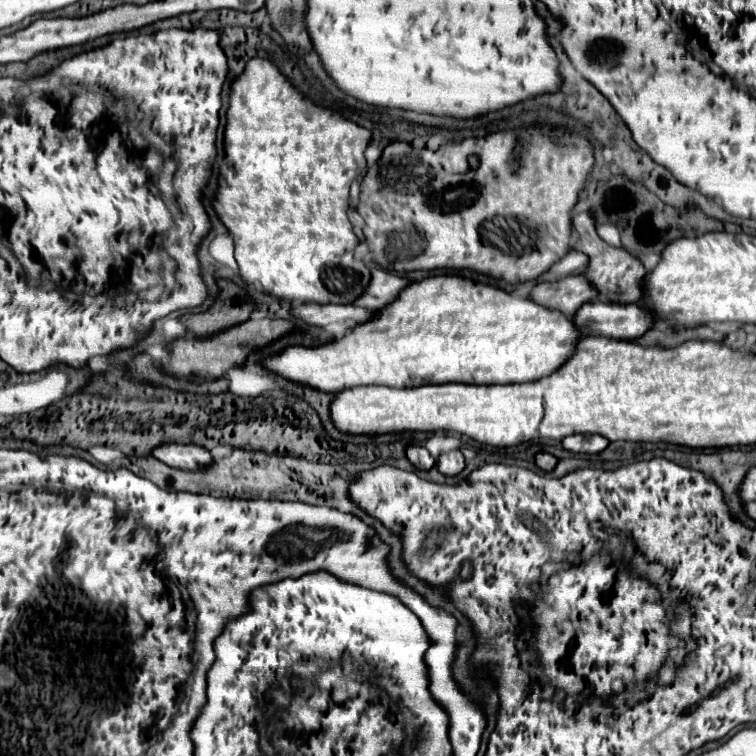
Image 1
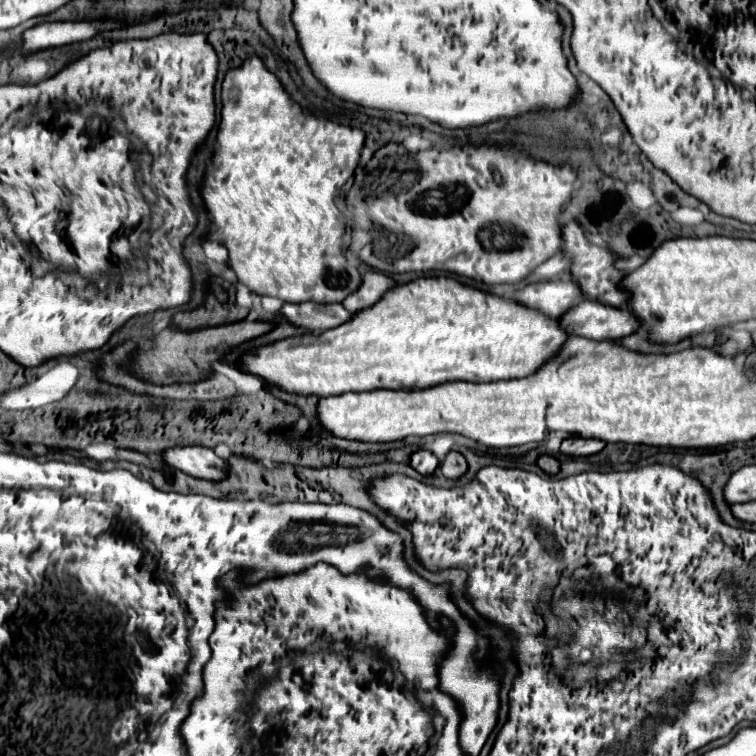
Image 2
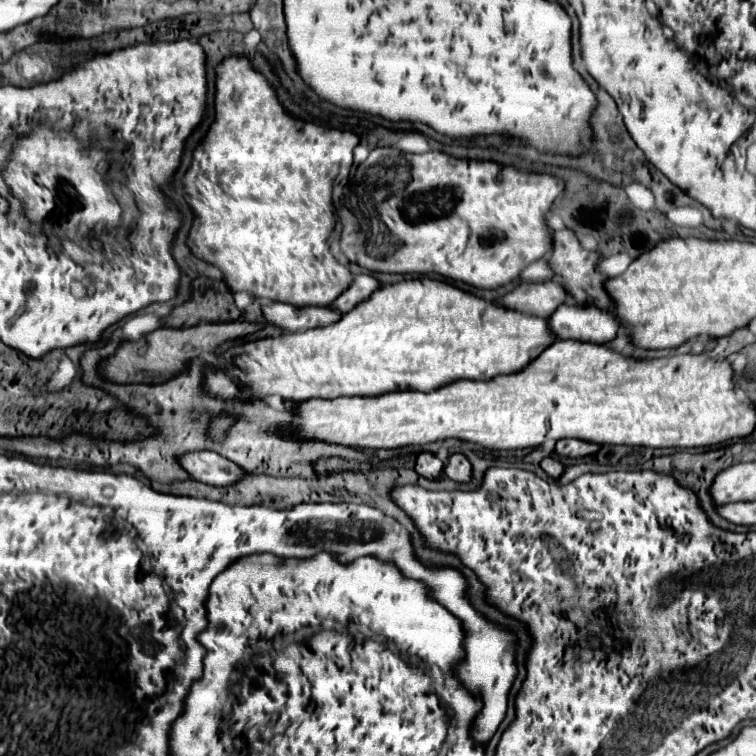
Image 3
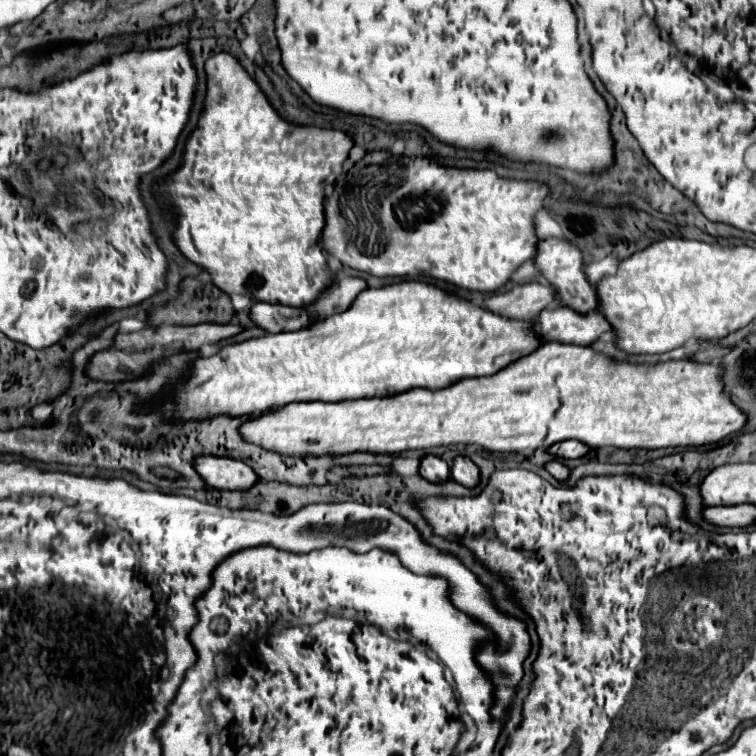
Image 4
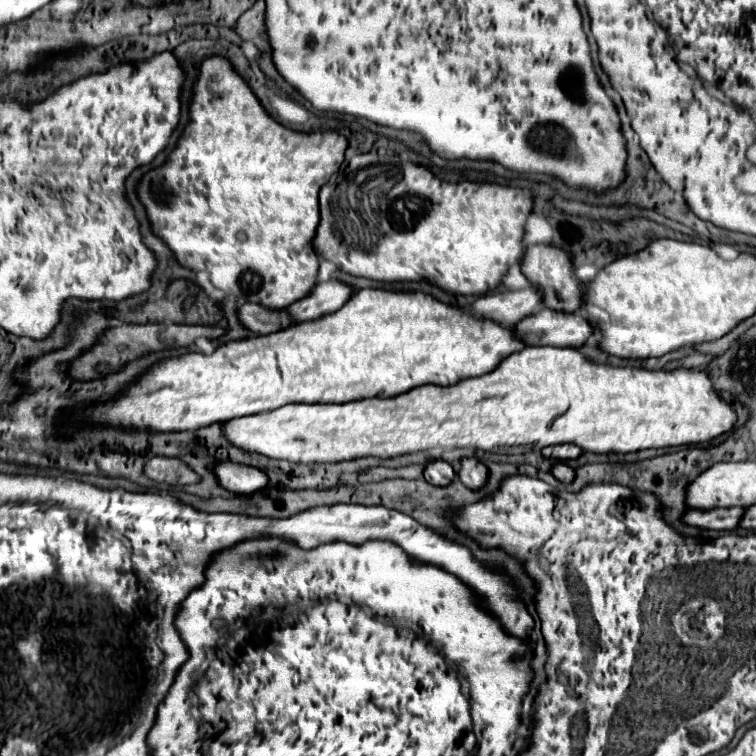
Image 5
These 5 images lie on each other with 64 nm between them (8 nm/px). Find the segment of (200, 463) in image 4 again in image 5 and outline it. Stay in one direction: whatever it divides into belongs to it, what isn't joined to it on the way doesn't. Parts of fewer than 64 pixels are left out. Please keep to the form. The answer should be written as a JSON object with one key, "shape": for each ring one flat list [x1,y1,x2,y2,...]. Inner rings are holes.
{"shape":[[218,462,214,464,216,480,222,488,234,494,252,494,264,486,268,486,268,478,254,466,236,464,236,462]]}

